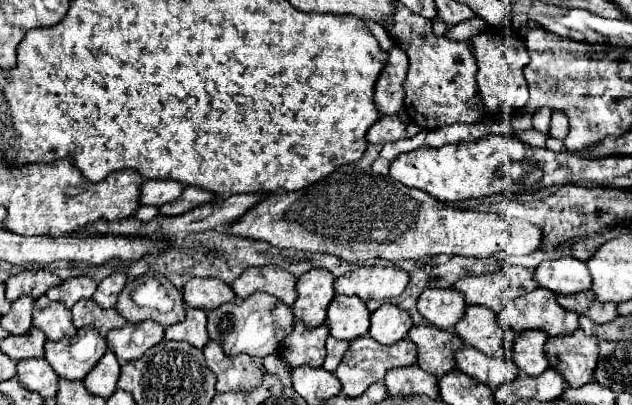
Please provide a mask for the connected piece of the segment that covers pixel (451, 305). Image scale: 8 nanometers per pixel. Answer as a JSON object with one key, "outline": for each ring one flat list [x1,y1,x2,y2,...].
{"outline":[[425,288,419,296,417,310,435,328,449,330,465,314,465,302,453,288]]}

